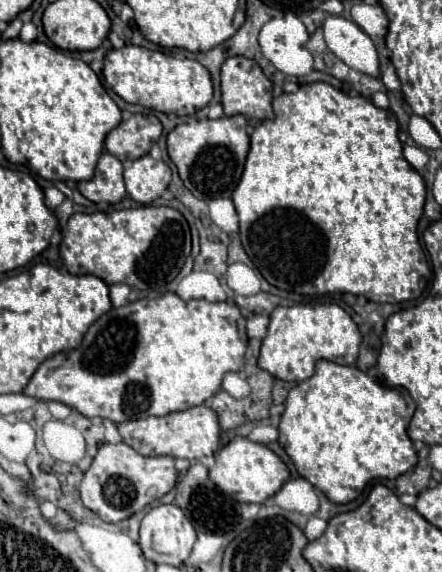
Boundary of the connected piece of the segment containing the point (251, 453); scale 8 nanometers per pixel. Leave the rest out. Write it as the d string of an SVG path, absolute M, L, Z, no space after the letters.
M234 437L224 449L220 449L214 467L210 469L210 479L218 485L218 489L240 503L264 503L282 487L288 477L290 471L276 453L272 453L266 445L248 441L246 437Z

